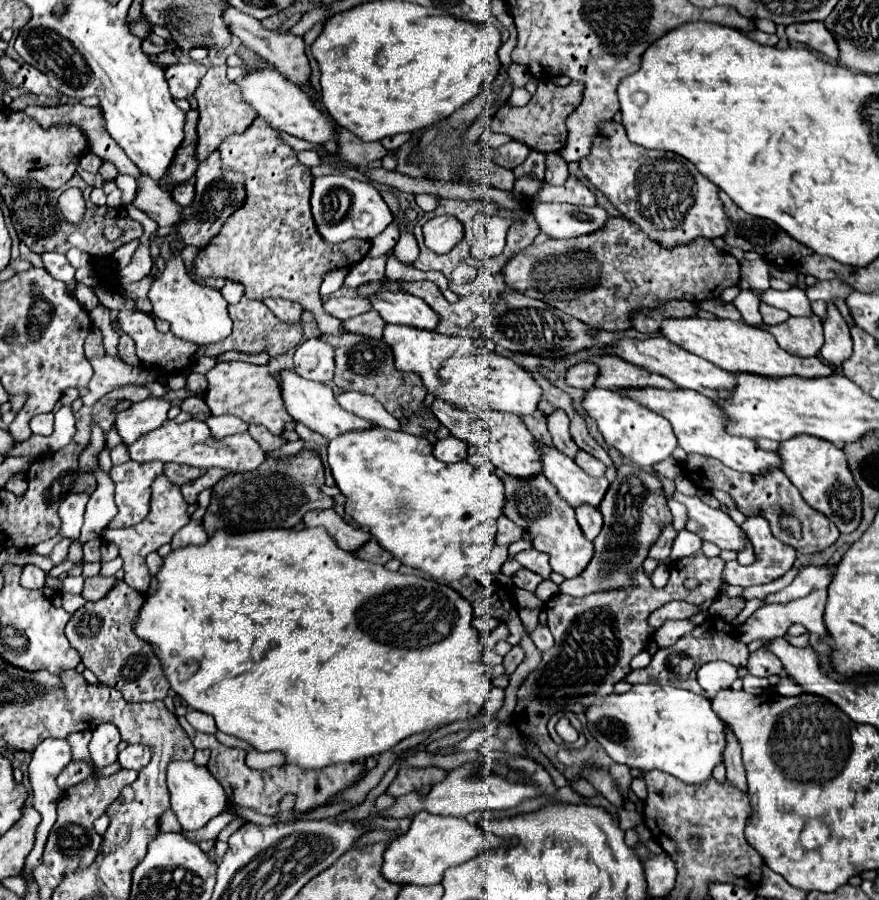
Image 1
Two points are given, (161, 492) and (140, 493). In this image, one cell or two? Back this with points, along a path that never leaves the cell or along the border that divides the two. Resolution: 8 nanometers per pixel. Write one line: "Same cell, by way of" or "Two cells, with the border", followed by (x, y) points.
Two cells, with the border (105, 530), (131, 527), (141, 523), (149, 513), (152, 485), (158, 477), (164, 475)

